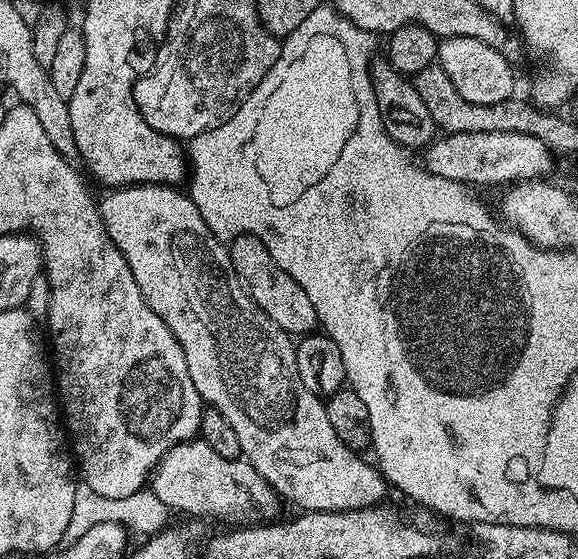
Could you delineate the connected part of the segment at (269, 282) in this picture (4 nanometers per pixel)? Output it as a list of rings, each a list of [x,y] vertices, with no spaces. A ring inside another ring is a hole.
[[[240,235],[231,240],[230,254],[236,274],[240,276],[256,307],[262,309],[262,313],[266,313],[274,325],[278,325],[289,337],[303,337],[317,330],[316,310],[310,297],[306,297],[306,289],[302,289],[302,285],[298,285],[298,281],[294,281],[294,277],[290,277],[290,273],[286,273],[286,269],[282,269],[274,257],[270,257],[266,245],[262,245],[258,237]]]

